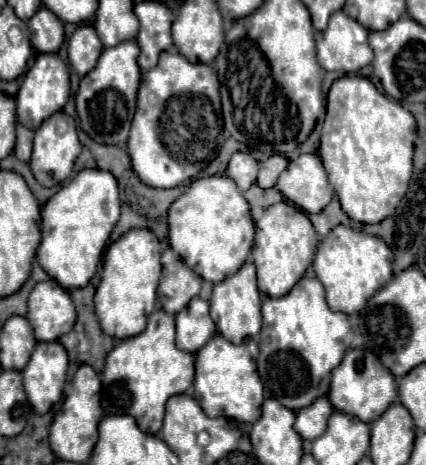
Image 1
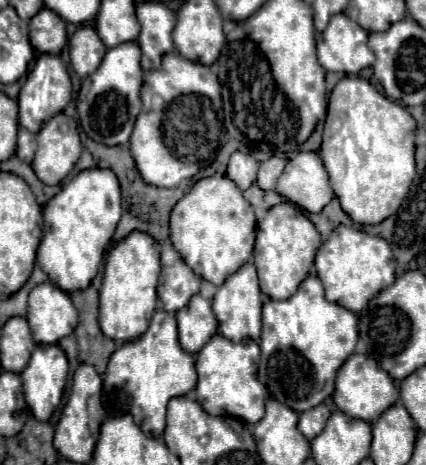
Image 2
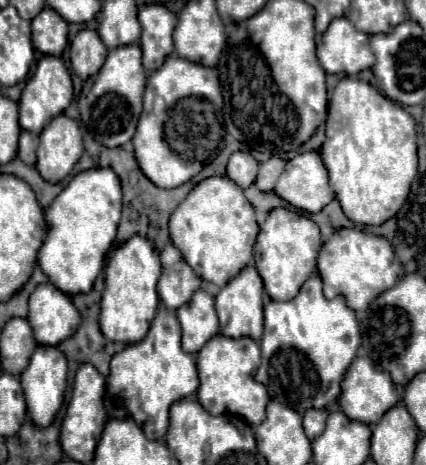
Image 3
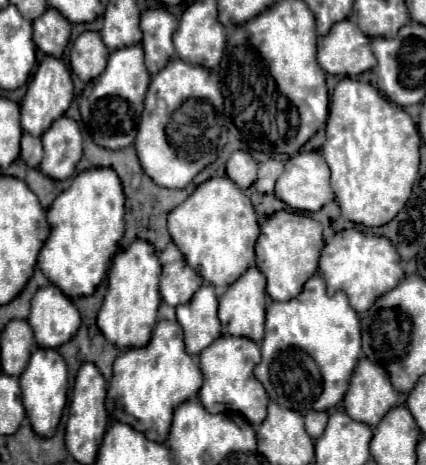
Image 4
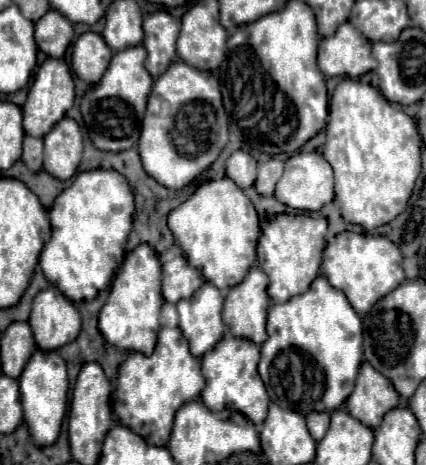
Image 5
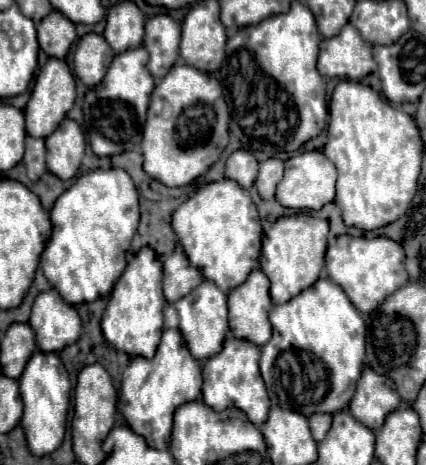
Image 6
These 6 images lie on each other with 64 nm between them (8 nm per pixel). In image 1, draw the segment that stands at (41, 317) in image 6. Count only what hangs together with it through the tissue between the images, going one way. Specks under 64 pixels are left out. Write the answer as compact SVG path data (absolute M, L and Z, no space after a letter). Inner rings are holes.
M46 280L46 282L38 282L34 286L34 290L30 292L26 318L32 324L34 336L38 342L52 342L52 340L58 340L62 334L68 334L72 330L72 326L76 322L76 308L72 304L68 290L64 290L54 280Z

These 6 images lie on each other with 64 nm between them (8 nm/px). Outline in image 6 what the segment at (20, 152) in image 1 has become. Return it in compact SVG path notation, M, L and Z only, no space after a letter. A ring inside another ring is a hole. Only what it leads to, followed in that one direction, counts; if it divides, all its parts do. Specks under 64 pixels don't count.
M26 138L26 154L24 154L24 166L28 170L30 180L40 180L42 174L46 174L46 144L42 138Z

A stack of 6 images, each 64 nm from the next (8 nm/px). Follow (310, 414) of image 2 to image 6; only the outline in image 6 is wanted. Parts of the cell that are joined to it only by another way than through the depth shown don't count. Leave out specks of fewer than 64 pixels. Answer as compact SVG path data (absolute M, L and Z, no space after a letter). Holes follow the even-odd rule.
M316 414L316 416L310 416L308 422L310 422L310 430L312 430L314 440L320 442L320 440L324 440L328 428L332 426L332 416L328 416L328 414Z

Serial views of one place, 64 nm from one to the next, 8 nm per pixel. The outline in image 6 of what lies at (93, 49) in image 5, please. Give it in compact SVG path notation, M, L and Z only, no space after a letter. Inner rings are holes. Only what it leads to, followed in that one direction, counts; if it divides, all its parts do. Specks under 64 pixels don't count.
M86 34L74 50L74 72L88 88L94 88L104 78L104 72L108 72L112 56L114 52L108 48L104 36Z

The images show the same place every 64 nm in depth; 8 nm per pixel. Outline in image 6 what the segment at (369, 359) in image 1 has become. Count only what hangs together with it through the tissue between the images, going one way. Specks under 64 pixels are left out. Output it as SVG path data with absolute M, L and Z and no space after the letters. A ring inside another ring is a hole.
M366 368L356 386L356 394L348 406L350 414L368 426L370 430L380 430L388 412L400 406L400 396L396 390L384 386L384 378L372 368Z

